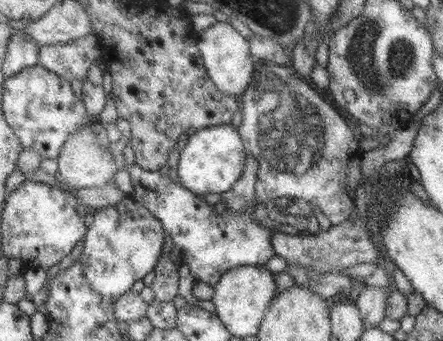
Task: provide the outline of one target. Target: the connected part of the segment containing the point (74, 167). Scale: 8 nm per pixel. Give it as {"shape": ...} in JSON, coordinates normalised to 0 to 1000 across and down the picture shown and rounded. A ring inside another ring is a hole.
{"shape":[[[203,352],[187,372],[178,372],[174,390],[151,396],[151,408],[142,413],[133,431],[129,455],[129,504],[149,540],[160,543],[169,554],[214,548],[223,551],[237,540],[251,540],[257,528],[257,510],[269,499],[253,463],[244,431],[228,431],[214,408],[219,387],[219,364]]]}

